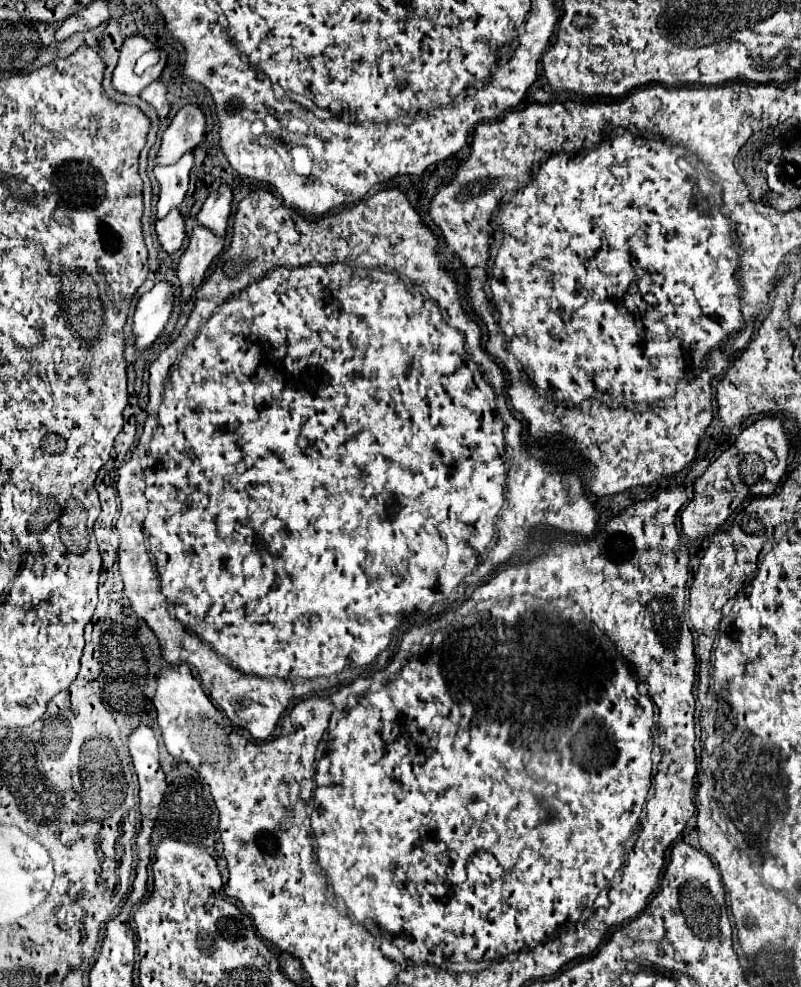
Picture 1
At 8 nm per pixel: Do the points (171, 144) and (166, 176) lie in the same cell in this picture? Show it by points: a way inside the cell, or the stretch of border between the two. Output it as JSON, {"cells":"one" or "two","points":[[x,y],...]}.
{"cells":"two","points":[[155,166],[158,164],[162,166],[174,165],[185,153],[193,150]]}

